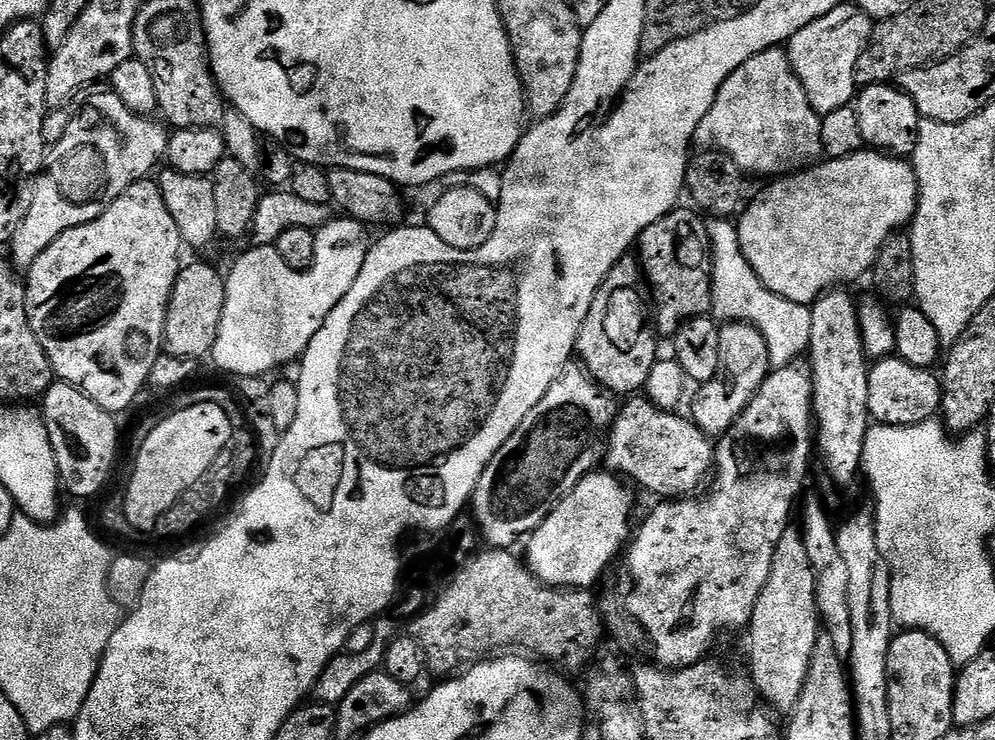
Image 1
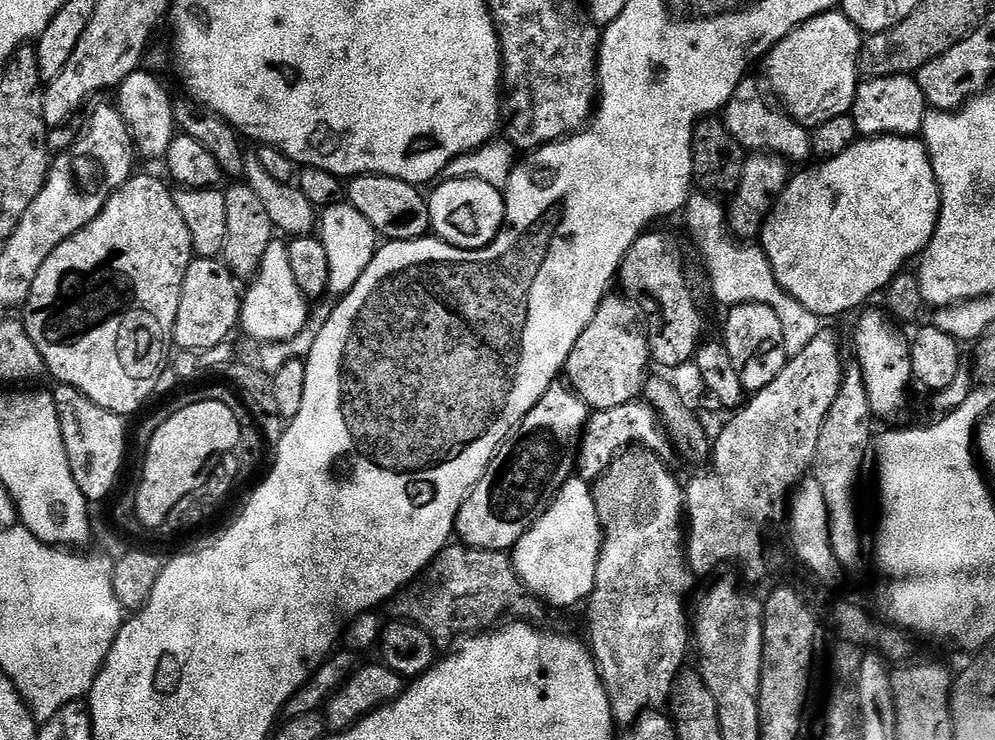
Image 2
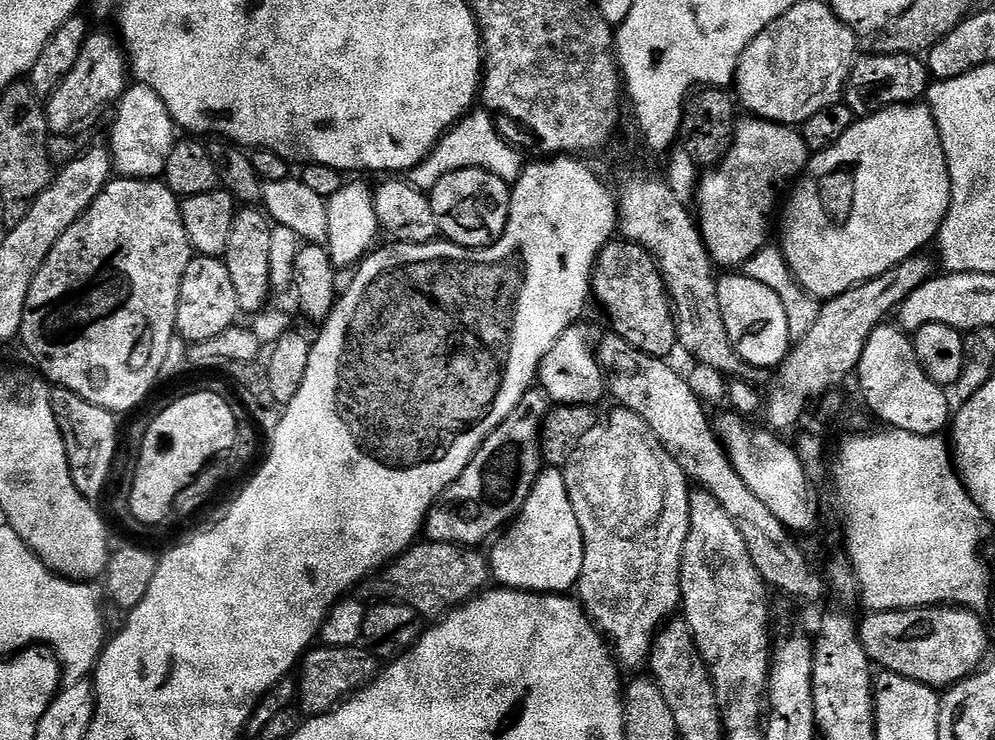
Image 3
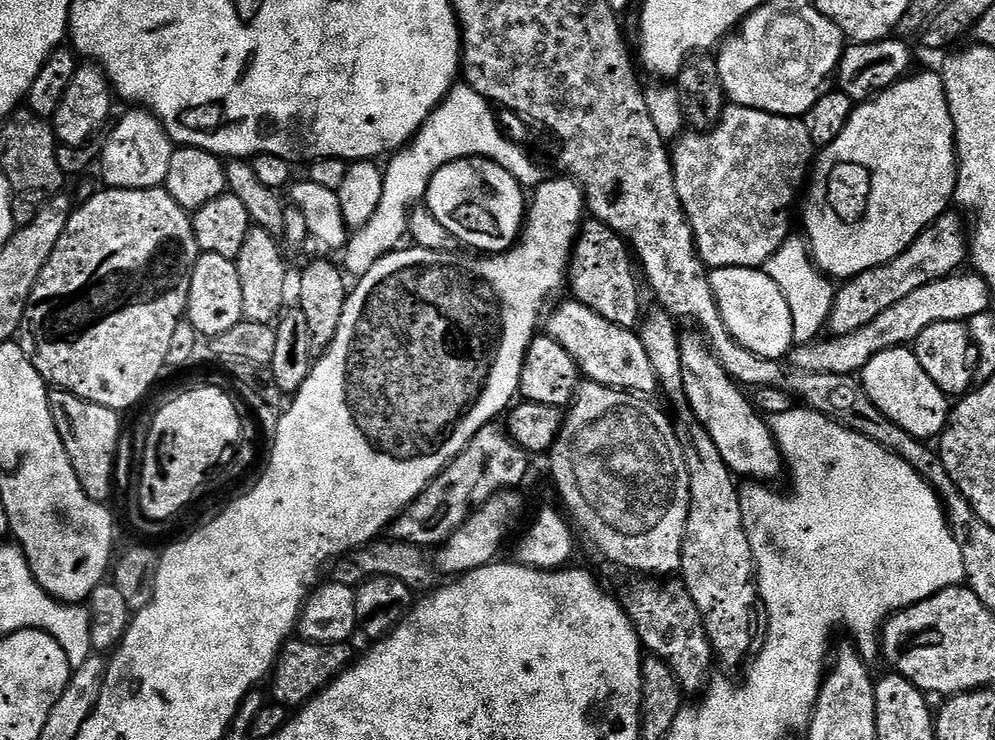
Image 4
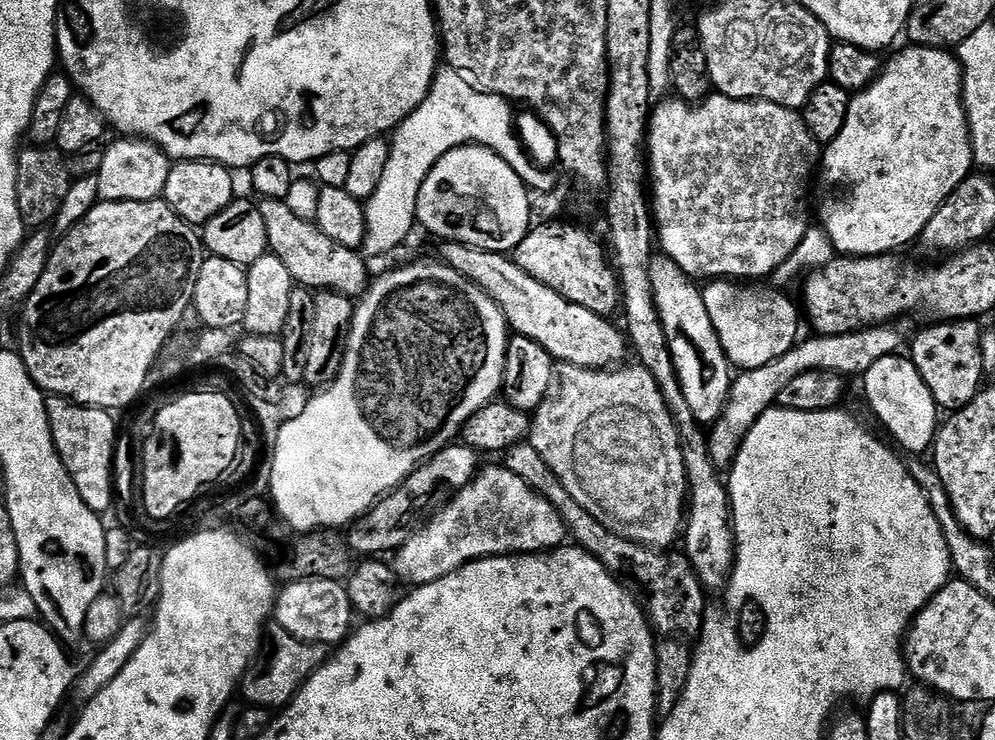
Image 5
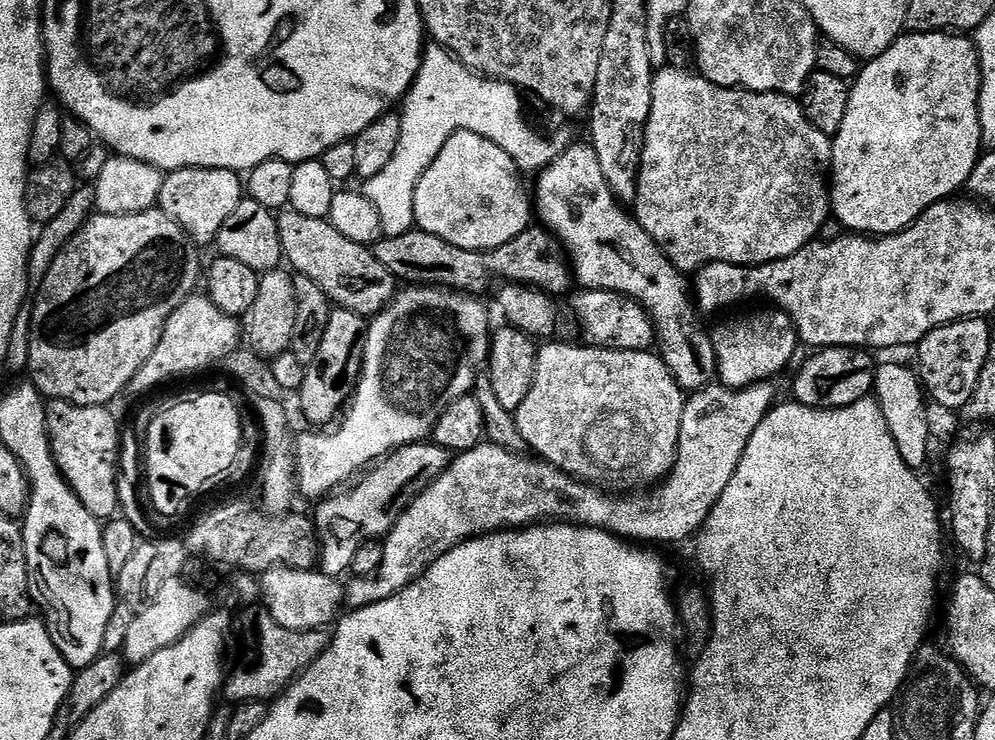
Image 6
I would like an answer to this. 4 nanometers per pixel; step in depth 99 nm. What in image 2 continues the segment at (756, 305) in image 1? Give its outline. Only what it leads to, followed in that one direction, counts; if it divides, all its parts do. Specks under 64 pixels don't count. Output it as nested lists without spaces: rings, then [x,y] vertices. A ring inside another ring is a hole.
[[[692,190],[688,192],[682,209],[682,217],[688,223],[688,232],[708,267],[708,284],[712,287],[713,294],[720,300],[728,300],[727,302],[755,302],[770,306],[770,310],[774,310],[774,314],[778,314],[782,322],[785,337],[807,337],[810,332],[808,327],[814,323],[812,313],[806,311],[789,292],[783,292],[764,256],[763,248],[752,242],[741,242],[725,227],[726,210],[716,200],[719,199],[715,195]]]

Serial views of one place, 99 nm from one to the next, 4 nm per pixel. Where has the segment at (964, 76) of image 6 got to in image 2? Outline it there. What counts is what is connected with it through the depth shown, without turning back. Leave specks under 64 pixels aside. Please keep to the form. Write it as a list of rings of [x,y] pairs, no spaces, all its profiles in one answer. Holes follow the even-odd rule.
[[[879,134],[871,138],[860,138],[837,153],[836,156],[829,156],[821,159],[820,164],[808,168],[791,177],[788,183],[780,189],[771,205],[770,211],[763,217],[758,228],[758,244],[764,249],[764,256],[768,259],[774,272],[774,278],[778,278],[780,288],[783,292],[789,292],[804,309],[812,313],[813,317],[834,316],[844,308],[847,300],[856,300],[859,296],[868,296],[875,288],[883,289],[889,280],[898,272],[908,259],[919,257],[928,246],[928,239],[936,228],[936,219],[940,217],[940,187],[934,174],[932,159],[928,148],[924,145],[923,139],[915,135],[901,134]]]

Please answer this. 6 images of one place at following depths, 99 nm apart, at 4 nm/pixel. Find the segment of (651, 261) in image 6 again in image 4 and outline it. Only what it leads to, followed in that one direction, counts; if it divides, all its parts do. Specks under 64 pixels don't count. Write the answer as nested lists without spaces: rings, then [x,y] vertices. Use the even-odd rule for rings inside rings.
[[[695,330],[681,331],[680,349],[688,406],[706,434],[714,438],[714,446],[718,446],[718,454],[722,454],[722,462],[726,462],[732,475],[737,478],[748,476],[744,478],[752,482],[772,482],[768,480],[778,479],[780,472],[782,476],[786,465],[769,423],[756,411],[755,403],[743,396],[741,385],[722,370],[704,335]]]

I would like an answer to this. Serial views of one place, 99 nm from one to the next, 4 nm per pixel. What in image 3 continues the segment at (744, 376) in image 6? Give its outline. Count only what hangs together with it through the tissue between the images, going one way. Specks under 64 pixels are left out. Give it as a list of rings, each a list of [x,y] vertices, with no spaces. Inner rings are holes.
[[[743,274],[721,275],[716,285],[722,322],[726,322],[726,330],[736,346],[736,353],[754,368],[779,369],[790,351],[788,319],[782,298],[778,298],[770,286],[762,286],[762,282]]]

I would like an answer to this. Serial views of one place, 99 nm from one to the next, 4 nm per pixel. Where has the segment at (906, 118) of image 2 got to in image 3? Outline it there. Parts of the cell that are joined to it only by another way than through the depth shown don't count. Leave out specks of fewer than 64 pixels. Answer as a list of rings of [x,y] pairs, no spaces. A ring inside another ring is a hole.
[[[876,52],[872,56],[861,55],[852,65],[848,85],[844,88],[843,103],[850,106],[853,117],[863,118],[888,108],[891,104],[910,104],[919,101],[927,93],[930,73],[927,63],[916,54],[888,54]]]

